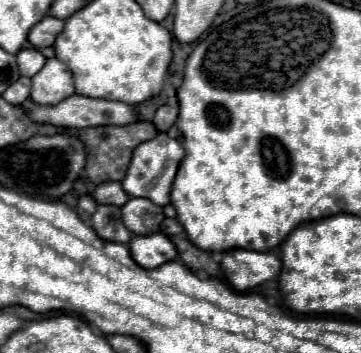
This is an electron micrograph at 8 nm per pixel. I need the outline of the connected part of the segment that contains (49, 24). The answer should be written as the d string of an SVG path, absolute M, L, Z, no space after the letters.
M44 16L28 34L28 40L32 42L34 48L46 48L52 46L56 36L62 32L64 20L58 20L54 16Z

